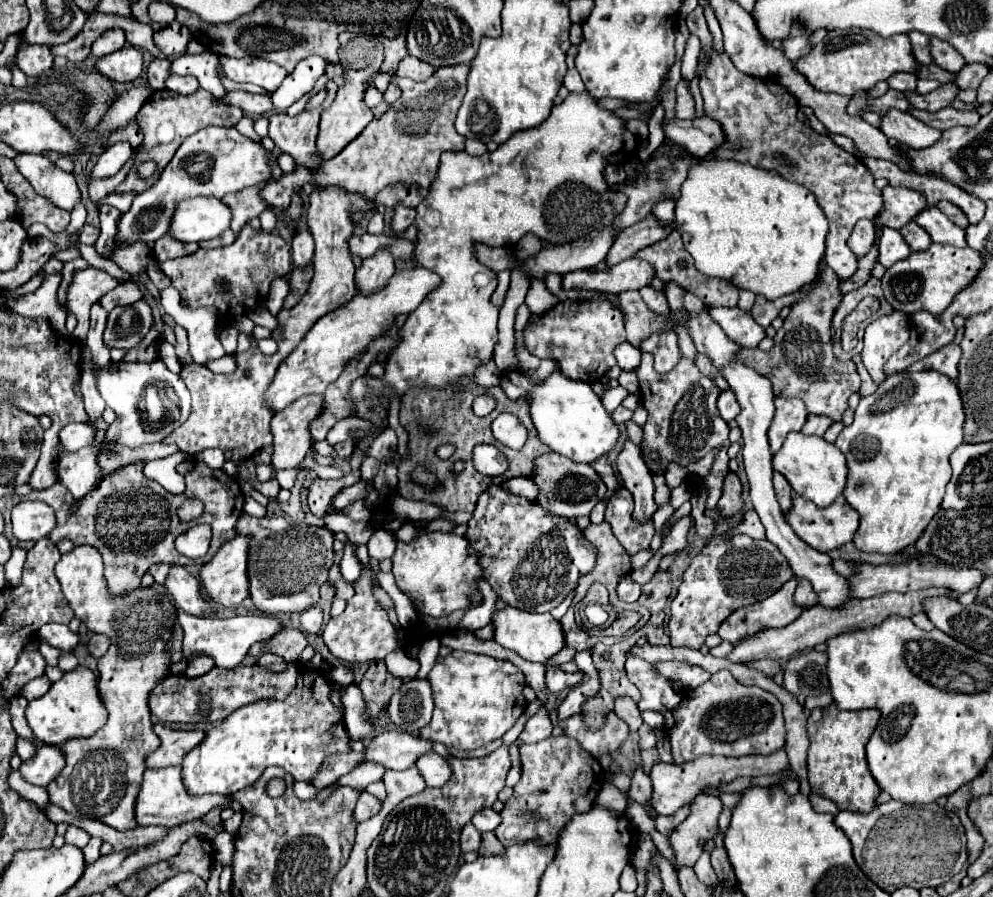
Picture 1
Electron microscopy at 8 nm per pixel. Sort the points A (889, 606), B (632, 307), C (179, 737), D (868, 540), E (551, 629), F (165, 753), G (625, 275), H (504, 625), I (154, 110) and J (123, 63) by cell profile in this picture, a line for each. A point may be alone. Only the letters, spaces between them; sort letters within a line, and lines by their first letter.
A
B
C F
D
E H
G
I
J

